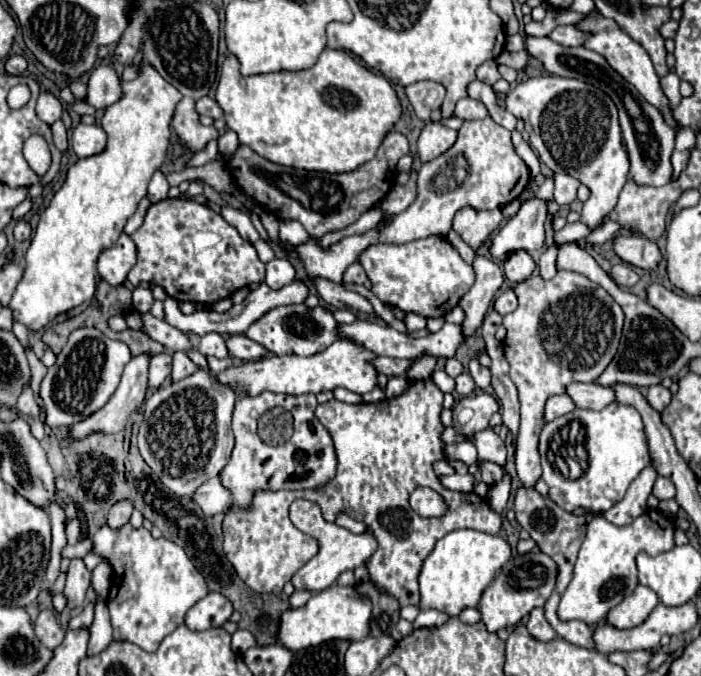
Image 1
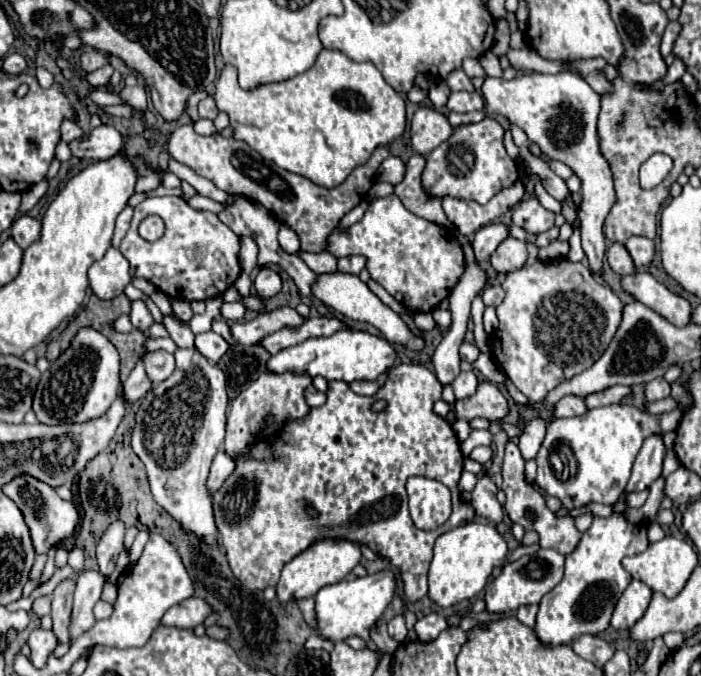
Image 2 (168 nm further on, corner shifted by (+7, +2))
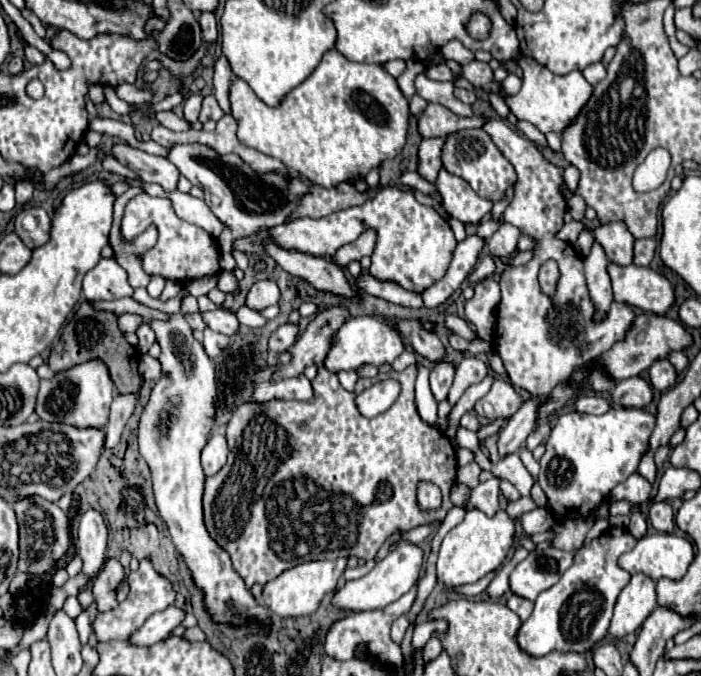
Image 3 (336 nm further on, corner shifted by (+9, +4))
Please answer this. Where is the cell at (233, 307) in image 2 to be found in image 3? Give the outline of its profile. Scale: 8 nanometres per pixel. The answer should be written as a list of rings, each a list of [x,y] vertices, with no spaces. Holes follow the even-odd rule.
[[[246,306],[238,308],[236,318],[238,318],[238,322],[240,322],[240,324],[250,326],[250,328],[262,328],[262,326],[268,322],[268,320],[266,320],[262,314],[258,314],[258,312],[254,312],[254,310],[246,308]]]

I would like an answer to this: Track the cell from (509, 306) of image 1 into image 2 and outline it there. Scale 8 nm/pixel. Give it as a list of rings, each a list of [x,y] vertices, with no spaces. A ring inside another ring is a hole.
[[[492,284],[492,286],[486,286],[484,292],[482,292],[482,300],[486,306],[498,306],[502,300],[504,300],[504,290],[500,284]]]

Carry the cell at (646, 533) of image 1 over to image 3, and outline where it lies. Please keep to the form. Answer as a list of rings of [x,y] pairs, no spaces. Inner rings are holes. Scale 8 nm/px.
[[[610,528],[576,552],[574,564],[562,574],[560,582],[536,598],[532,616],[516,632],[518,646],[530,656],[550,652],[590,652],[608,634],[612,610],[618,594],[630,582],[630,574],[618,566],[618,558],[632,550],[636,538],[626,528]]]

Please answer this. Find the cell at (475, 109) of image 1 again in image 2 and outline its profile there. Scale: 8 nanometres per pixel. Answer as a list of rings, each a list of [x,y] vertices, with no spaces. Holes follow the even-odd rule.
[[[452,92],[446,104],[448,110],[452,112],[474,112],[474,110],[484,110],[484,100],[476,92]]]

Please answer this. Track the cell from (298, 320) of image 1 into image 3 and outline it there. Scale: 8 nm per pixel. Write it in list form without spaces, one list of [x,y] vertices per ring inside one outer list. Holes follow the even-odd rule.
[[[216,308],[212,312],[202,312],[202,320],[208,328],[212,328],[214,332],[222,332],[222,334],[236,334],[238,332],[238,320],[232,312],[224,310],[224,308]]]

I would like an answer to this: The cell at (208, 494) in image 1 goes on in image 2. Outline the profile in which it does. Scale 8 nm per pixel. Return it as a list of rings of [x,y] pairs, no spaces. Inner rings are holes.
[[[222,450],[216,454],[212,468],[210,468],[210,476],[208,476],[208,490],[210,494],[214,494],[216,490],[220,490],[220,486],[232,476],[234,470],[234,460],[230,456],[226,456]]]

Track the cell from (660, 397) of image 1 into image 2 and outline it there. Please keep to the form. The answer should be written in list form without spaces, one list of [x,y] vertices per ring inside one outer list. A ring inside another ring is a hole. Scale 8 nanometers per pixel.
[[[656,378],[656,380],[652,380],[652,382],[646,384],[644,394],[646,394],[646,400],[648,400],[648,402],[662,400],[662,398],[670,396],[670,384],[668,384],[664,378]]]

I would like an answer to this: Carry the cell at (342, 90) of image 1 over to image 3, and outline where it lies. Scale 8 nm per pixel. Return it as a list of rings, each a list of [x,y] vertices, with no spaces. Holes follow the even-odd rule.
[[[334,48],[322,56],[316,70],[300,86],[296,86],[278,108],[270,108],[258,100],[254,90],[240,78],[236,78],[230,86],[230,104],[232,116],[238,122],[240,142],[280,160],[286,168],[324,188],[332,188],[340,182],[362,180],[372,168],[378,168],[384,160],[394,158],[404,148],[408,136],[408,100],[398,88],[396,78],[378,64],[350,62]]]

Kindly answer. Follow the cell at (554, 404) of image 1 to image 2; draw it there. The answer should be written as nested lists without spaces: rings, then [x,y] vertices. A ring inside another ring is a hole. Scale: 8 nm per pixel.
[[[564,396],[560,402],[556,402],[556,406],[552,408],[552,416],[554,418],[562,418],[562,416],[580,416],[586,412],[584,400],[580,396]]]

